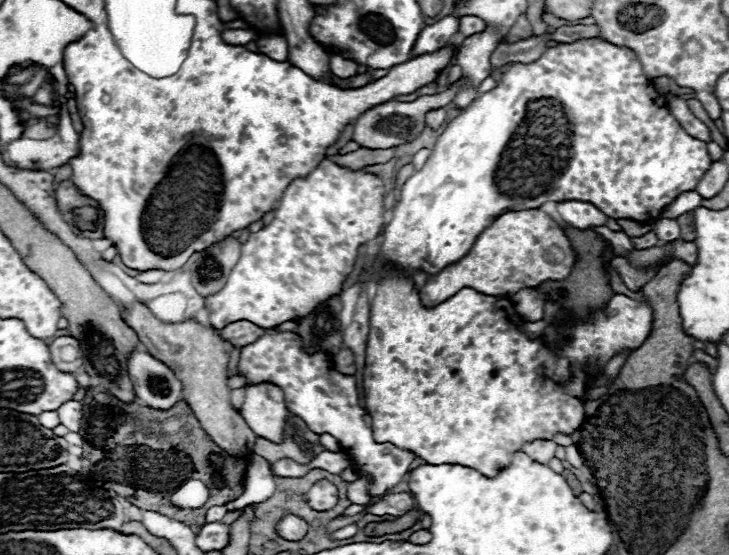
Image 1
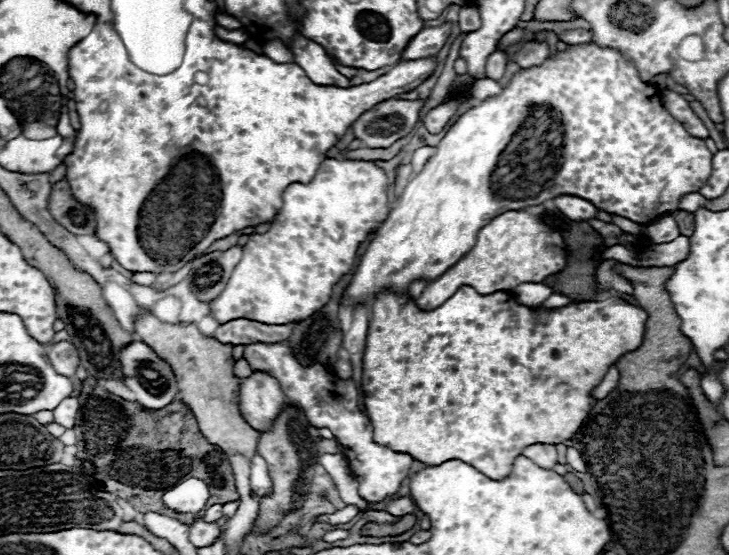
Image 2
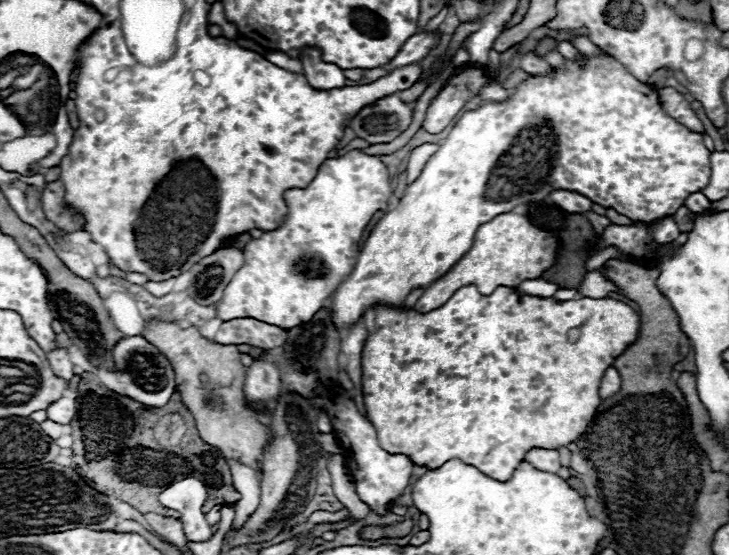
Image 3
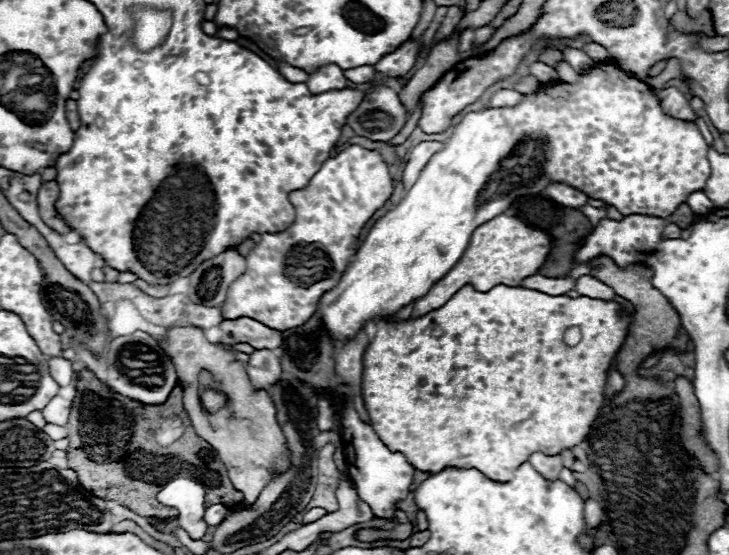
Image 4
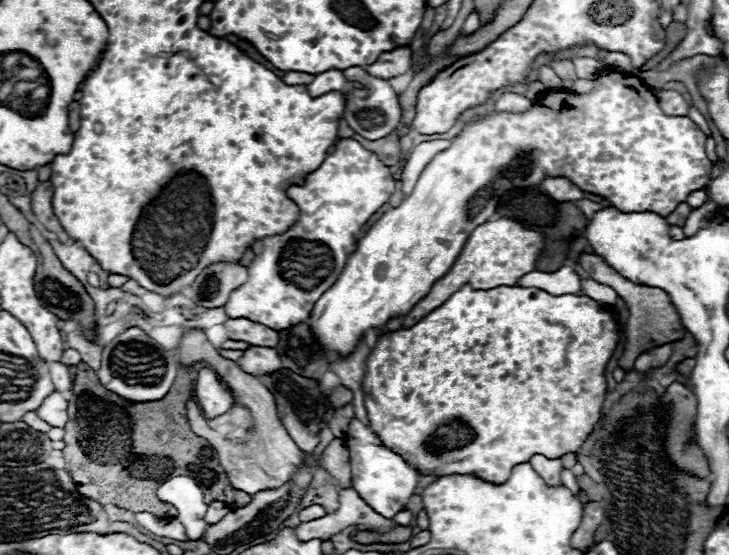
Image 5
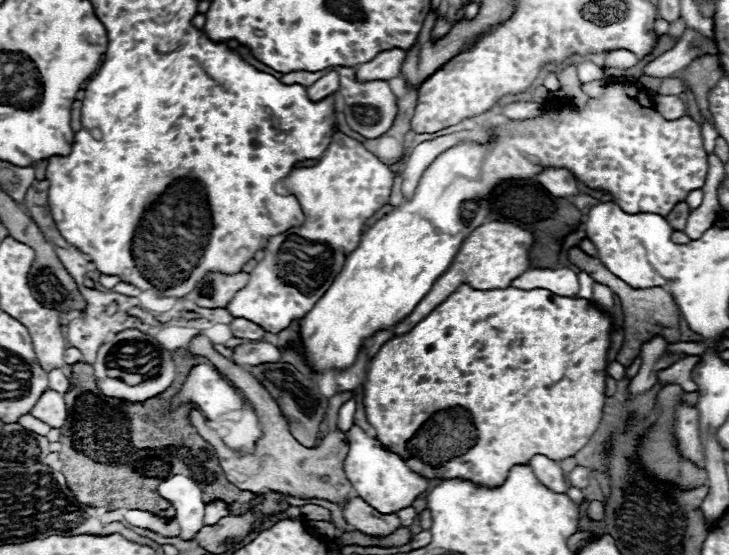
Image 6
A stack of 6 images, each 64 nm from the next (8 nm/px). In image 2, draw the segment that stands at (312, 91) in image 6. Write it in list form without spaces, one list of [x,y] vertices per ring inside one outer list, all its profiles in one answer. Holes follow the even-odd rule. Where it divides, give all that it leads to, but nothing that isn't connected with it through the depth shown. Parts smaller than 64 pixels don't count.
[[[298,36],[294,40],[294,48],[290,48],[296,56],[296,64],[306,72],[306,76],[318,84],[318,86],[338,86],[348,88],[348,78],[344,78],[336,66],[328,60],[322,46],[306,40],[304,36]]]

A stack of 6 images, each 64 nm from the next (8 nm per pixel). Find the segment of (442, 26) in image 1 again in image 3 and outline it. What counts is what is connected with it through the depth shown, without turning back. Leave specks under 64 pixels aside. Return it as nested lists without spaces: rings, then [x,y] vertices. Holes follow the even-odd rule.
[[[414,34],[410,36],[404,46],[400,48],[400,52],[386,64],[386,68],[390,72],[402,68],[402,66],[408,66],[408,64],[414,64],[414,62],[420,62],[438,42],[438,34]]]

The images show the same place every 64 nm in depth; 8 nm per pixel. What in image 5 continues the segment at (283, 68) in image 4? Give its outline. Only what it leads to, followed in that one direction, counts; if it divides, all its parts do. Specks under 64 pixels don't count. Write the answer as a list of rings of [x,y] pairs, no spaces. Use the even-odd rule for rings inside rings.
[[[286,72],[284,76],[282,76],[282,80],[286,82],[286,84],[310,84],[312,80],[314,80],[314,74],[306,74],[306,72]]]

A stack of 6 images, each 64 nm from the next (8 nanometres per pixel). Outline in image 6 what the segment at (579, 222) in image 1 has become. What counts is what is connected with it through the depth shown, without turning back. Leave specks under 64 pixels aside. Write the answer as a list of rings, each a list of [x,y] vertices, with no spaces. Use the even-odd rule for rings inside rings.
[[[544,168],[536,180],[552,194],[558,198],[564,196],[574,196],[578,194],[578,186],[576,186],[576,178],[570,170],[564,168]]]

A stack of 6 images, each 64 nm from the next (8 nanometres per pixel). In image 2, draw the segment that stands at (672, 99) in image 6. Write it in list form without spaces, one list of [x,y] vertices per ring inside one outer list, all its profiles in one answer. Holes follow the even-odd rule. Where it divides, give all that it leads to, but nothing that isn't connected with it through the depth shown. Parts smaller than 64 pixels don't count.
[[[662,90],[662,92],[660,92],[660,98],[662,98],[664,108],[666,108],[692,136],[708,138],[706,126],[704,126],[702,120],[692,112],[688,100],[684,100],[682,94],[676,94],[676,92],[672,92],[672,90]]]

